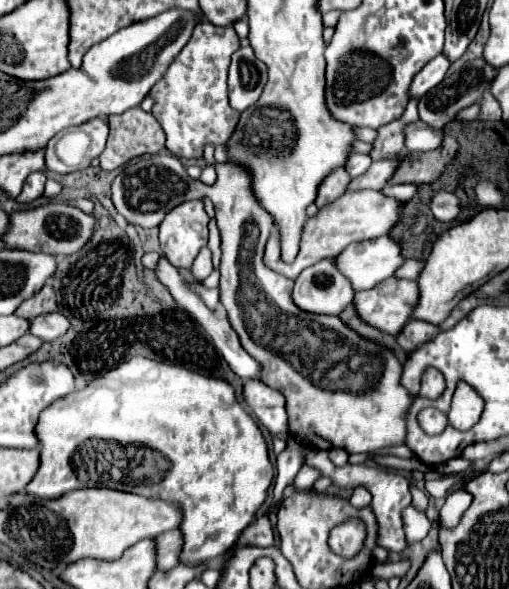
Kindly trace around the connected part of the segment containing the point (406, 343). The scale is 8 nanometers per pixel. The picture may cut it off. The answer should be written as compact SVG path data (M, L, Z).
M409 320L403 330L399 332L397 336L397 344L405 350L405 352L411 352L417 344L425 344L429 342L433 336L437 336L439 328L433 326L433 324L427 324L427 322L421 322L421 320Z

